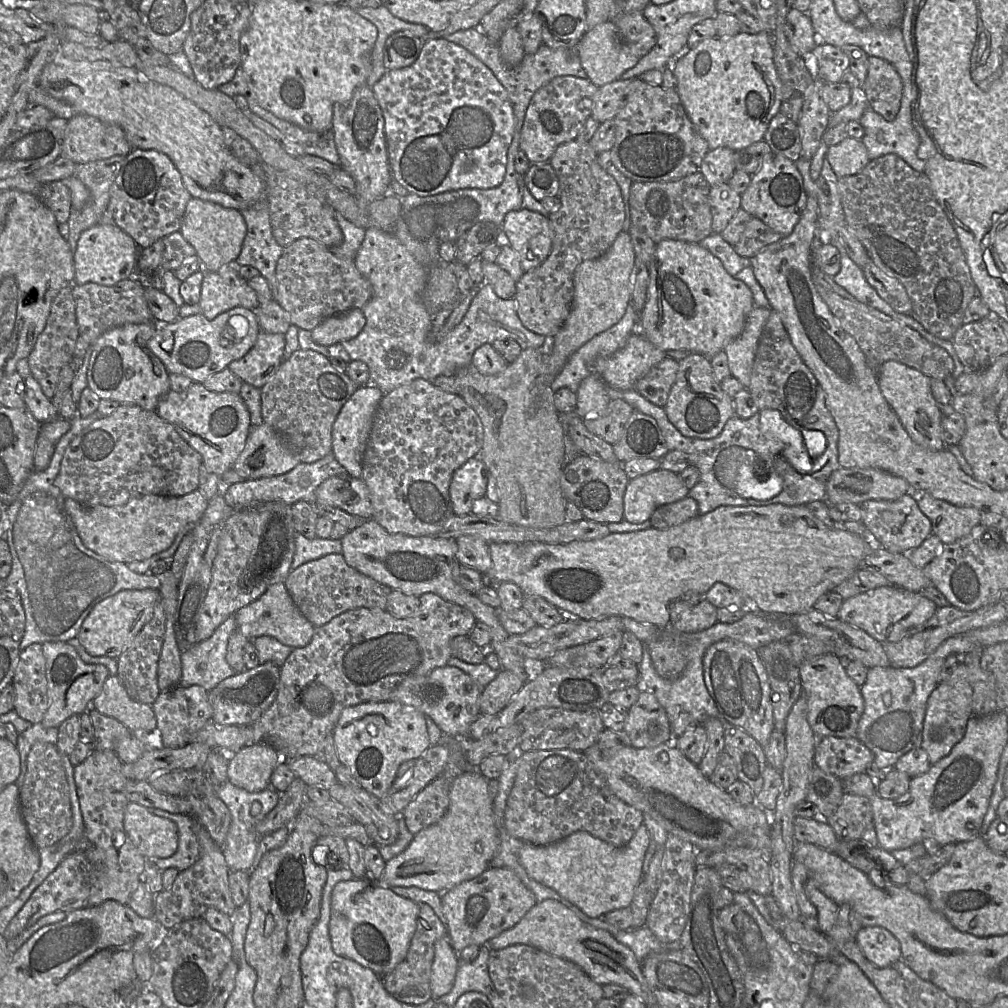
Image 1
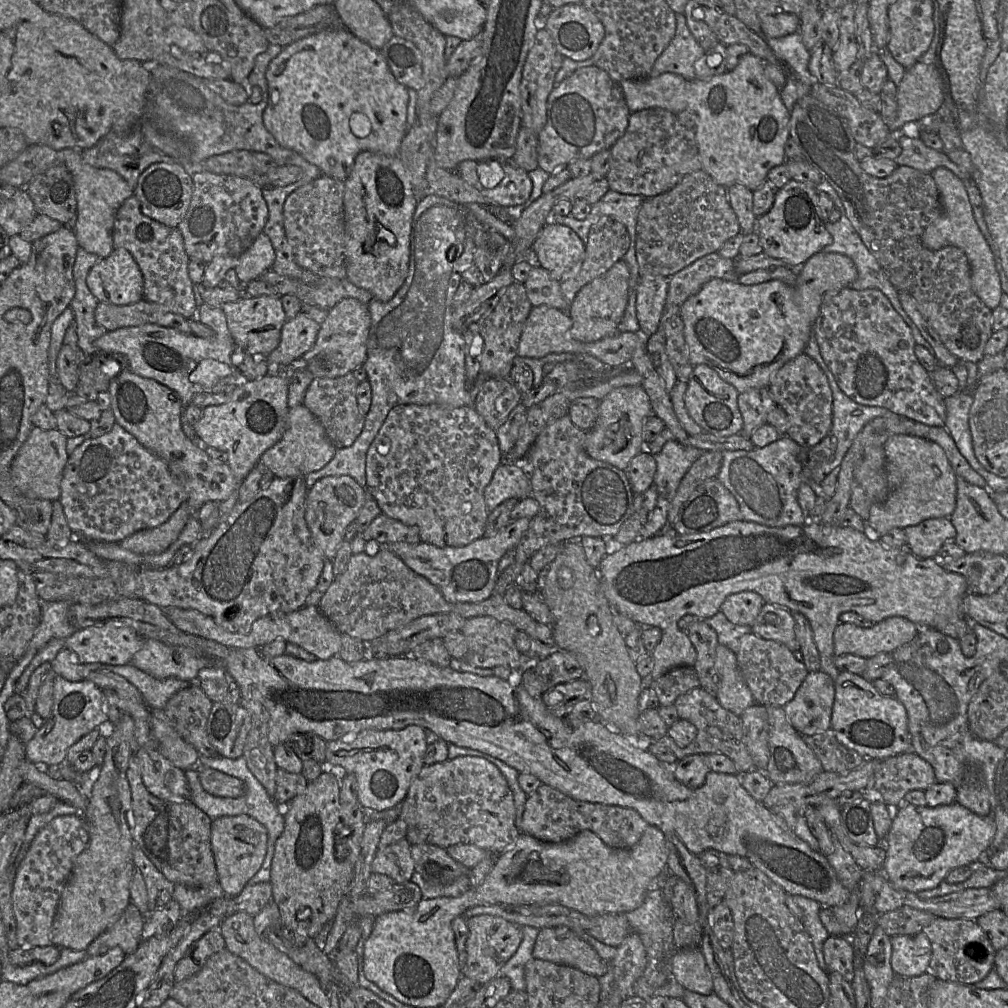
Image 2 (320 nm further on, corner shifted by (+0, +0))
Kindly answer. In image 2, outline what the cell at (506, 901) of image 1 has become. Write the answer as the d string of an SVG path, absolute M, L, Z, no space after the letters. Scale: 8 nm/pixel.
M488 914L467 917L466 922L469 935L466 941L467 961L462 975L482 985L498 977L500 968L515 954L521 943L522 927Z

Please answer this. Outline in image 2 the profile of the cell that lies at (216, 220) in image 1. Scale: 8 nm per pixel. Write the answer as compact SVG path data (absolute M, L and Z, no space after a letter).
M262 232L253 244L238 257L234 268L239 281L246 285L259 278L264 272L271 270L275 261L275 253L269 238Z

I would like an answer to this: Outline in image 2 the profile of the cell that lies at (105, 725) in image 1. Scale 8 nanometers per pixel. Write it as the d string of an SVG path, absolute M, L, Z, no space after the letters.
M135 755L126 771L133 812L133 840L153 865L173 884L204 888L218 882L211 850L212 820L191 801L168 801L153 796L146 789Z

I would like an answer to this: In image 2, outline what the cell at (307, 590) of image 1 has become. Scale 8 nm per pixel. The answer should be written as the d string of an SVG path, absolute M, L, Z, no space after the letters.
M381 546L367 547L362 553L353 554L344 572L334 577L317 607L341 634L364 642L379 638L421 616L437 613L455 613L465 619L491 616L509 622L527 634L537 623L523 609L509 606L499 594L493 593L490 598L478 603L448 602L436 586Z

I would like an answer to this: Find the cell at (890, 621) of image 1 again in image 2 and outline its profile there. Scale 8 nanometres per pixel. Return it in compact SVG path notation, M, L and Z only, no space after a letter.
M901 616L885 618L869 628L839 623L833 635L834 655L853 654L868 659L879 653L892 653L913 640L919 629L920 626Z

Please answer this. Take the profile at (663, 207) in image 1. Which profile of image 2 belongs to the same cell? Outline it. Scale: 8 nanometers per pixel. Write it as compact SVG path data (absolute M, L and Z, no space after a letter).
M702 169L693 172L671 190L643 200L636 225L639 275L670 278L699 258L717 252L728 239L740 232L726 187L717 184Z

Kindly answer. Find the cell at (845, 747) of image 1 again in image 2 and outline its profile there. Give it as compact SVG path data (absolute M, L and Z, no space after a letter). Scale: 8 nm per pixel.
M908 751L879 760L867 788L878 791L886 805L898 805L908 792L925 791L936 782L931 764Z

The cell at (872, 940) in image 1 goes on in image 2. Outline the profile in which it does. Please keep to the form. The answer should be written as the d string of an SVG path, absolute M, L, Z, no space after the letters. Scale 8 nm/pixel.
M923 932L891 937L891 968L895 975L912 978L928 972L932 950Z

